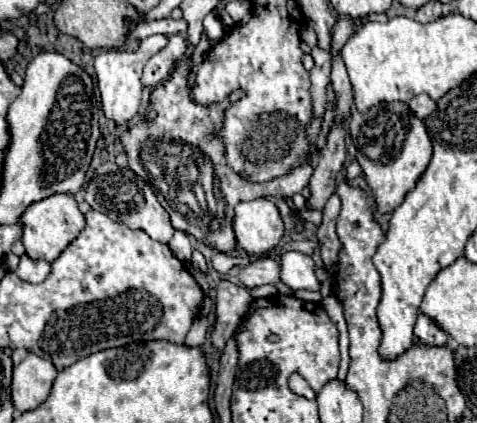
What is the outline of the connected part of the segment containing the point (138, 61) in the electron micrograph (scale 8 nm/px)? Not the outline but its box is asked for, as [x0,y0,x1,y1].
[94,35,168,124]

